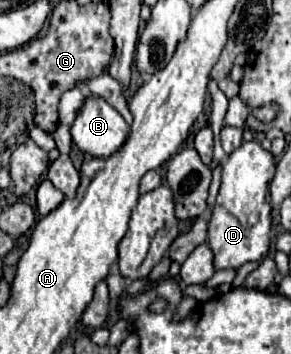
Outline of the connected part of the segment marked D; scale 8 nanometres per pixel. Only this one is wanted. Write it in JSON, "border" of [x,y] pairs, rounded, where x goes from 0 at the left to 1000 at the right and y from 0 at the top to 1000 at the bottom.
{"border":[[[883,395],[835,401],[759,469],[759,531],[718,621],[718,689],[739,712],[739,757],[821,757],[842,740],[904,734],[924,706],[931,559],[924,514],[945,497],[945,446]]]}

